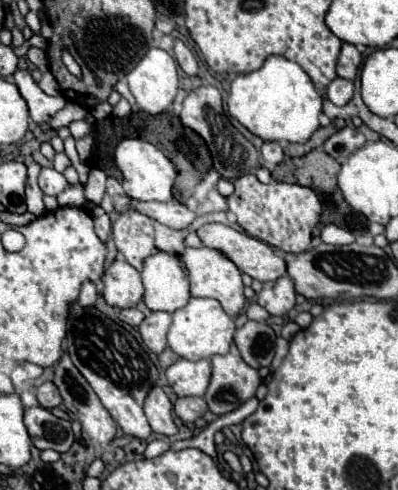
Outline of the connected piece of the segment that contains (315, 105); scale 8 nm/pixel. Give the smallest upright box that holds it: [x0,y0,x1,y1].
[226,55,320,143]

